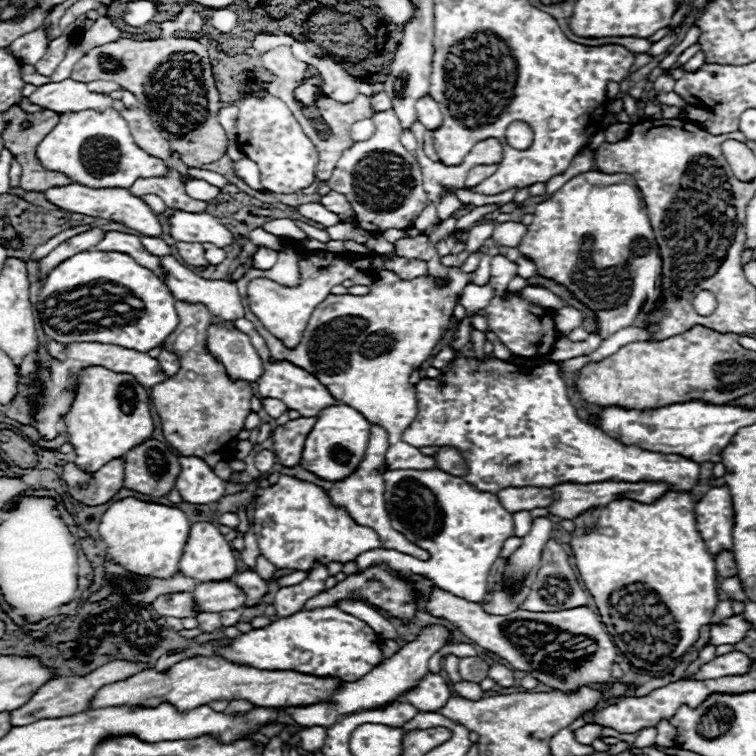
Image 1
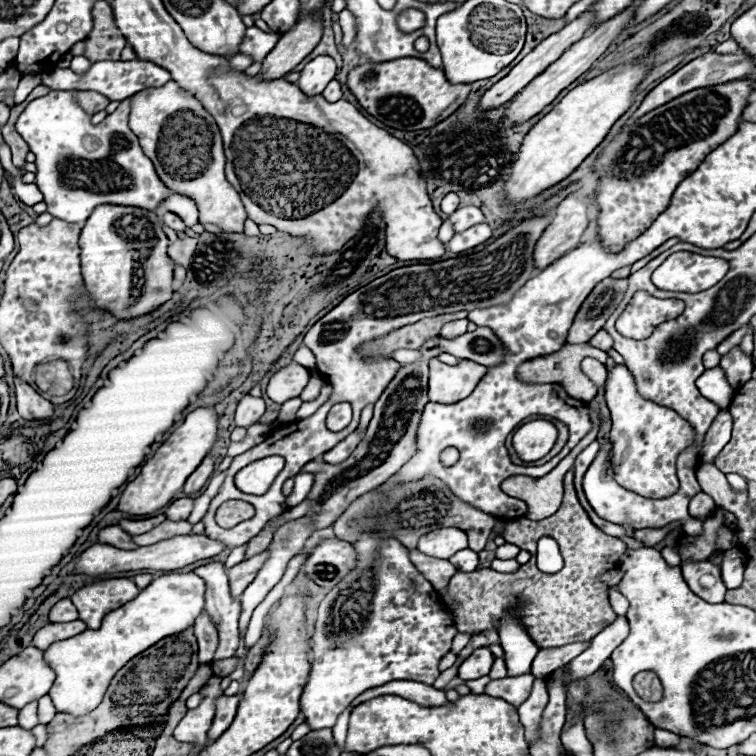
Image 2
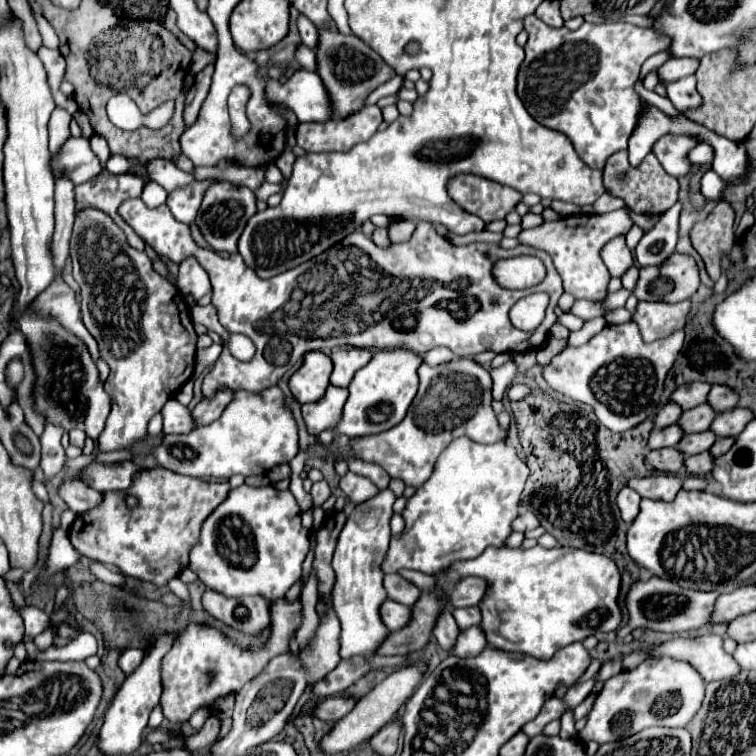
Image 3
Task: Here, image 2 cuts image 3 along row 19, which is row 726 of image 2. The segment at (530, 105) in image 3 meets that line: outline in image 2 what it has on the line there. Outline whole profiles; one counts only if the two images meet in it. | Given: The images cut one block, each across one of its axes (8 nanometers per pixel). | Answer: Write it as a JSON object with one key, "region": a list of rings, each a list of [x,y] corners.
{"region":[[[534,680],[534,688],[532,694],[518,706],[518,714],[520,714],[520,722],[526,726],[526,740],[534,742],[536,734],[538,734],[538,724],[542,718],[542,712],[548,704],[548,690],[544,680]]]}

